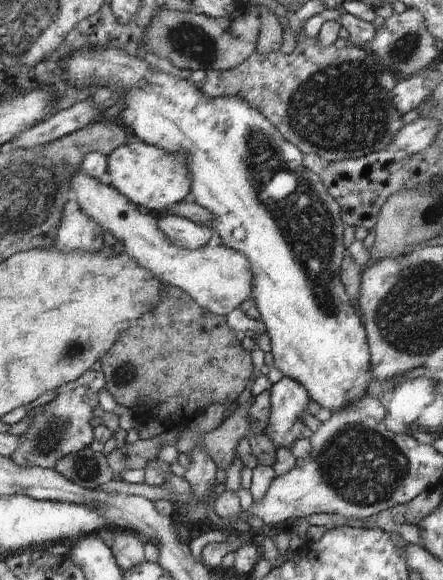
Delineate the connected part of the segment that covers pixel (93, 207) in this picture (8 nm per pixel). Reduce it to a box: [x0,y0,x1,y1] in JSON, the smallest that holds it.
[70,170,253,317]

